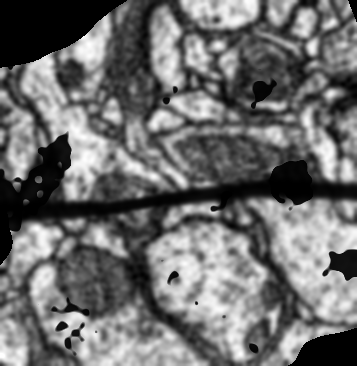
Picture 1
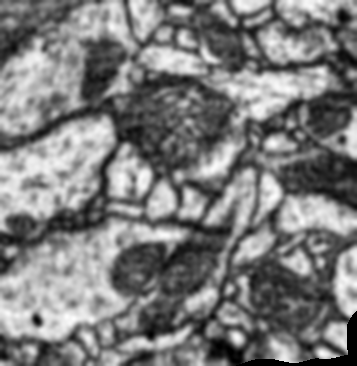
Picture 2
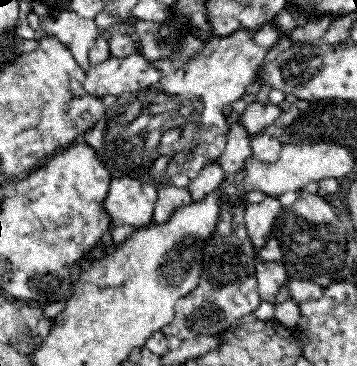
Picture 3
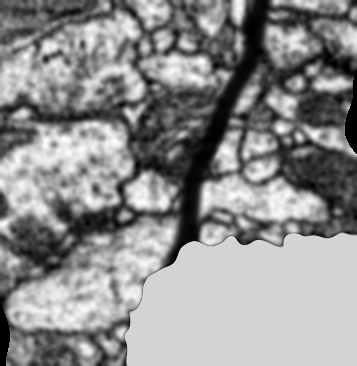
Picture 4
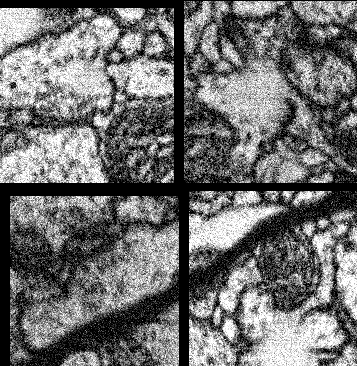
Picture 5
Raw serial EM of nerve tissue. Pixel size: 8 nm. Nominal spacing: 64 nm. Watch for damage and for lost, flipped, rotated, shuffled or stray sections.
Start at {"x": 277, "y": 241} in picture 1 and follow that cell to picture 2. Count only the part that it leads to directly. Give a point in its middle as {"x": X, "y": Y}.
{"x": 97, "y": 273}

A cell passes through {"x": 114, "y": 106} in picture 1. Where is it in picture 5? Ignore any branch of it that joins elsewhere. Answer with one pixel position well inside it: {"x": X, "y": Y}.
{"x": 290, "y": 171}

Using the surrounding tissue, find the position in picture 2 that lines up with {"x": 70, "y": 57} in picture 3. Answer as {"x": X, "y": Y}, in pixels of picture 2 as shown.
{"x": 129, "y": 24}

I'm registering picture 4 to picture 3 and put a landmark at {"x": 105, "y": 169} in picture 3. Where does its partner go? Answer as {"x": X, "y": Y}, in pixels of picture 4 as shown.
{"x": 135, "y": 152}

